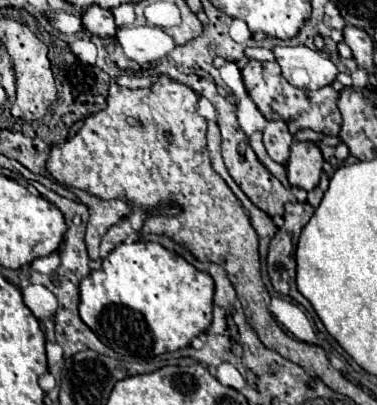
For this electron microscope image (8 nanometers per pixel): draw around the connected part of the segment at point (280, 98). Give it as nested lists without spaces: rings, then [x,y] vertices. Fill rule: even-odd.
[[[249,60],[245,68],[241,70],[243,82],[251,94],[261,98],[265,104],[269,104],[275,112],[281,112],[283,122],[287,124],[289,132],[295,134],[299,130],[311,128],[315,132],[323,132],[325,135],[336,136],[341,128],[341,115],[337,107],[339,94],[331,88],[319,88],[317,92],[311,90],[299,90],[291,86],[283,76],[281,68],[277,62],[259,62],[259,60]]]

